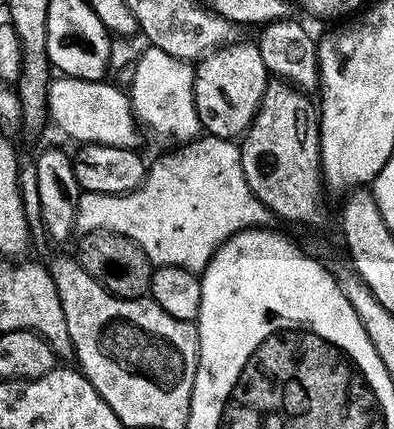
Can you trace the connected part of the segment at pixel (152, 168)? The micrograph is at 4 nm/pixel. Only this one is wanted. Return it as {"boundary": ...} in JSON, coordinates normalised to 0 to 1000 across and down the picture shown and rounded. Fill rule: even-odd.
{"boundary":[[[508,317],[459,350],[416,359],[396,380],[373,389],[363,431],[315,452],[206,450],[203,471],[188,487],[195,538],[277,536],[310,550],[330,550],[340,569],[371,587],[396,620],[459,620],[475,629],[513,634],[528,622],[548,576],[607,536],[683,524],[685,492],[635,448],[624,410],[614,401],[607,338],[584,322]]]}

